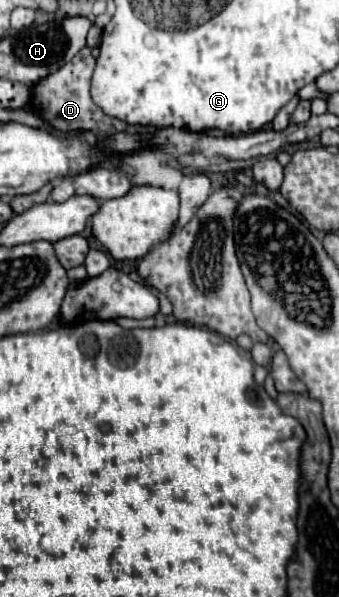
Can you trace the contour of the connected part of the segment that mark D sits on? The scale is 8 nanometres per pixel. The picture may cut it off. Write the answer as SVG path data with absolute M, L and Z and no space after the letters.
M85 46L81 52L77 52L77 56L67 62L63 68L59 68L55 74L43 78L39 84L35 84L31 88L31 94L35 96L35 102L39 104L41 114L45 116L45 122L51 126L51 130L61 132L61 134L81 134L81 132L91 132L97 138L115 134L115 132L151 132L149 126L129 126L127 122L121 122L117 118L109 118L103 114L103 110L99 106L93 104L91 96L89 96L89 82L91 82L91 74L95 68L95 58L91 56L91 50Z

